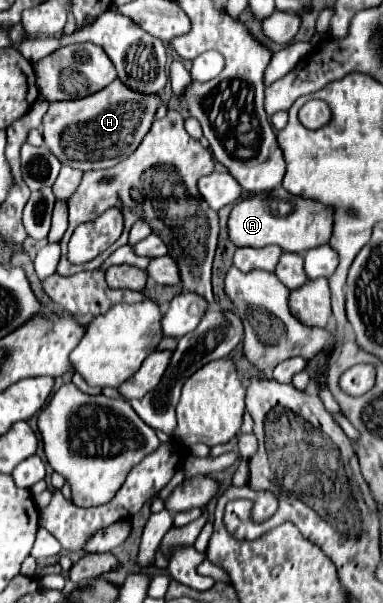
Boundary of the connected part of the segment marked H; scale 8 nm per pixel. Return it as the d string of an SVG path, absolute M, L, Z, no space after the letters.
M119 78L87 98L51 102L41 124L45 146L65 166L79 168L83 172L111 168L127 158L145 138L155 120L159 102L159 94L139 94L129 86L123 86Z

